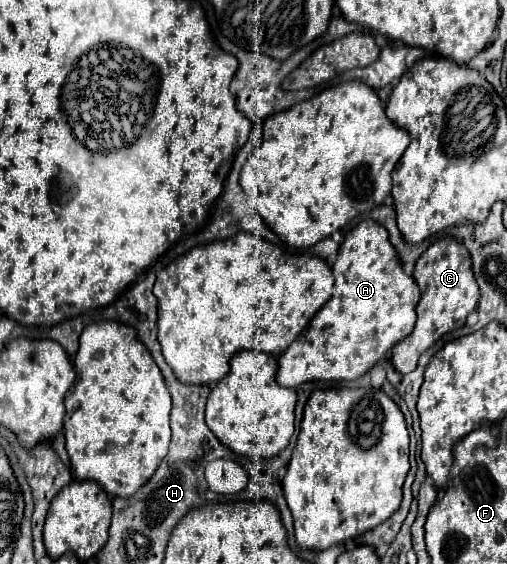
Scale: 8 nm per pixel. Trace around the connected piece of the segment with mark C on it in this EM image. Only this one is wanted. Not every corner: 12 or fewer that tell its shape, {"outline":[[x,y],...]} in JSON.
{"outline":[[452,236],[414,268],[414,332],[392,348],[400,374],[480,298],[470,252]]}

